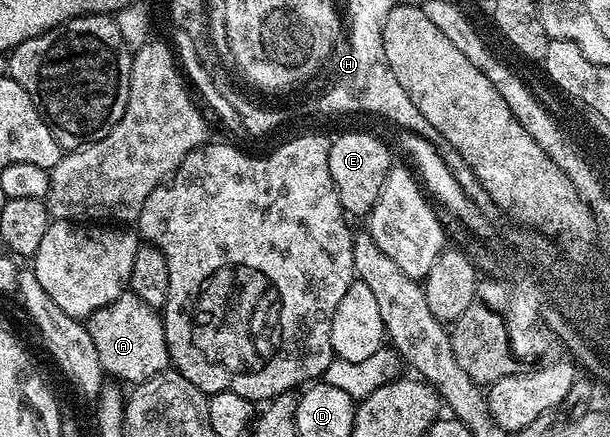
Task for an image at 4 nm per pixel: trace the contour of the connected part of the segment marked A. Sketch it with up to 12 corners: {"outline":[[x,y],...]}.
{"outline":[[131,290],[92,312],[101,367],[136,386],[170,367],[164,319]]}

